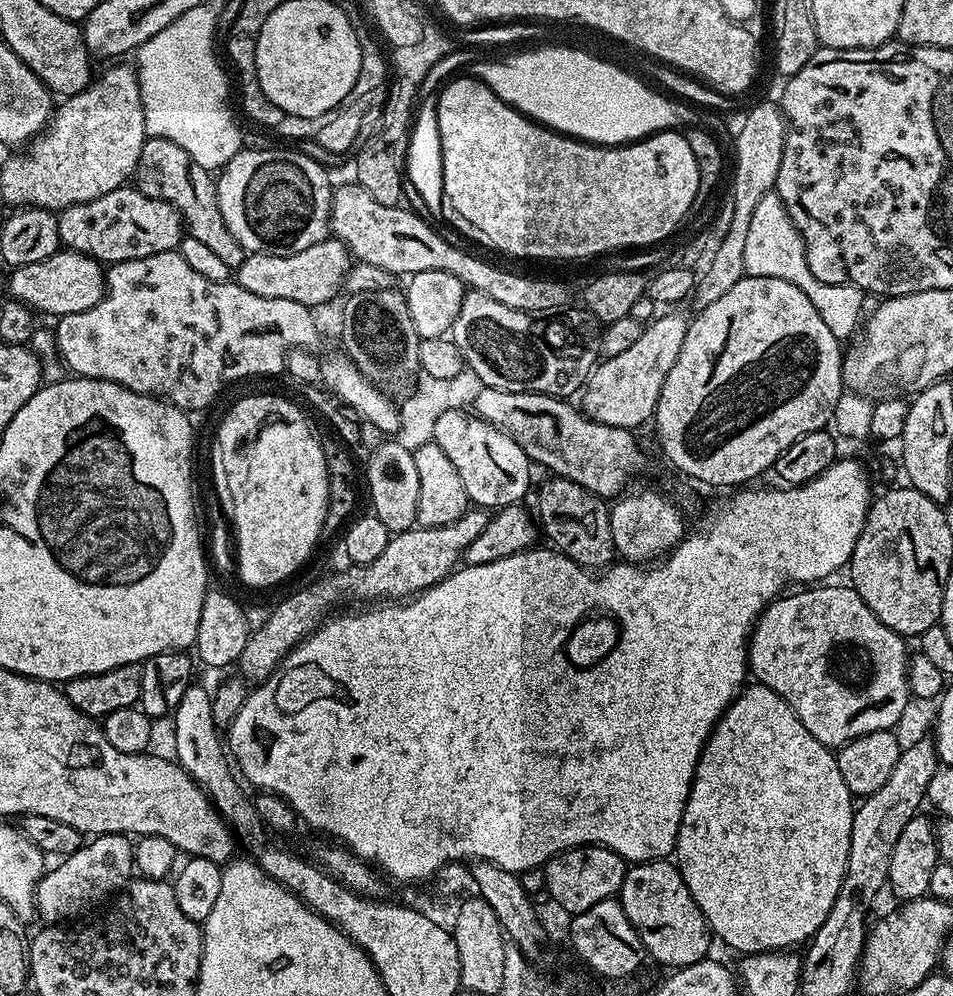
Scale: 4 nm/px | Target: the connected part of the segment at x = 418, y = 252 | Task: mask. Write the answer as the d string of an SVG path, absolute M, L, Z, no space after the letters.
M349 182L335 189L332 193L332 209L328 215L330 232L335 239L341 240L349 250L349 253L359 263L370 266L382 266L382 270L393 274L411 274L422 270L446 270L446 274L454 274L465 286L465 289L486 294L486 298L494 298L494 302L502 302L502 306L511 306L514 310L540 314L539 312L552 312L555 308L562 310L569 307L568 288L560 280L535 280L532 276L519 276L516 272L507 272L504 268L499 268L496 264L491 264L488 260L483 260L480 256L471 256L464 248L459 248L456 244L451 244L444 236L439 236L426 221L420 216L415 216L412 212L407 212L404 206L391 208L382 206L382 202L377 202L371 194L366 194L366 190L360 184Z

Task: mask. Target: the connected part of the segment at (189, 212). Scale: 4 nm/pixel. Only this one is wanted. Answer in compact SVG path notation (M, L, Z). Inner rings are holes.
M148 136L142 146L142 154L138 154L134 187L142 194L146 194L146 198L158 198L162 202L173 204L180 217L184 219L187 235L198 238L198 242L203 242L218 259L226 262L229 270L242 266L246 253L238 238L230 234L226 218L222 218L213 173L207 168L198 166L198 162L194 162L194 158L190 158L190 154L182 150L182 146L166 138Z

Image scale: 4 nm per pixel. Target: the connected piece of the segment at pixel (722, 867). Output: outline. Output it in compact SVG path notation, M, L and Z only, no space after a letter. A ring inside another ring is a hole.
M759 682L749 683L720 715L716 729L704 744L676 839L674 863L679 868L694 902L698 902L698 910L702 910L711 935L715 939L717 936L726 947L733 948L736 954L782 952L795 949L797 947L795 944L803 945L810 941L826 921L831 907L834 906L834 900L838 898L839 887L843 884L847 856L850 854L853 811L854 797L838 770L836 752L818 742L818 738L814 738L814 734L810 734L810 730L802 726L800 719L792 712L791 706L781 696L774 694L774 690Z

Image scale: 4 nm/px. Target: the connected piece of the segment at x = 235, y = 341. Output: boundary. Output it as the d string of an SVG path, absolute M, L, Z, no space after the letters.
M179 251L155 252L146 258L111 265L106 272L106 295L90 310L55 321L57 350L73 376L118 382L143 396L167 398L178 408L204 408L231 380L243 376L283 373L293 348L311 349L316 340L313 309L286 298L262 298L235 282L210 282L190 270Z

